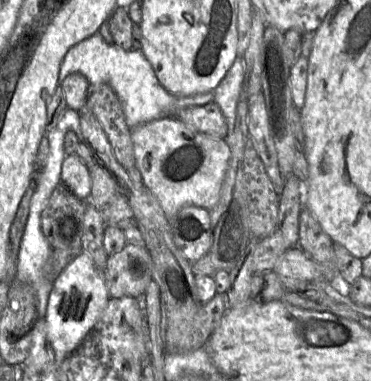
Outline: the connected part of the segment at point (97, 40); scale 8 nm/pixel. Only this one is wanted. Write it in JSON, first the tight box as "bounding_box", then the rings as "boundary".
{"bounding_box":[58,33,213,128],"boundary":[[[98,33],[87,37],[68,50],[61,63],[58,84],[61,85],[69,74],[75,72],[84,75],[91,86],[107,83],[114,89],[121,101],[130,128],[164,117],[174,117],[177,112],[185,108],[213,102],[213,92],[188,97],[169,93],[159,82],[142,52],[125,51],[115,44],[105,42]]]}

